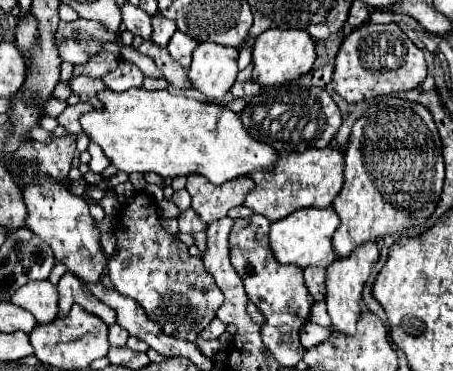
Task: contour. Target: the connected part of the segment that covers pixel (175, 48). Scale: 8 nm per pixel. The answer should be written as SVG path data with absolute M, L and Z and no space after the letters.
M177 31L173 37L171 37L171 41L169 41L169 45L167 45L167 51L171 53L171 57L181 65L181 67L189 67L189 63L191 63L191 53L193 53L193 49L199 45L199 41L195 41L195 39L191 39L189 35L185 35L185 33L181 33L181 31Z

